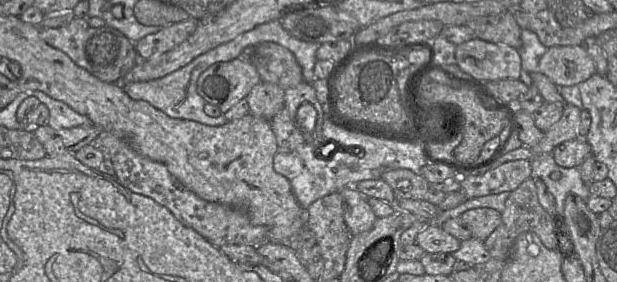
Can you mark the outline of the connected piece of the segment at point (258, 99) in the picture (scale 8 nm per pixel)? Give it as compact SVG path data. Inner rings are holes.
M261 81L251 89L246 99L251 115L271 121L285 107L285 90Z

